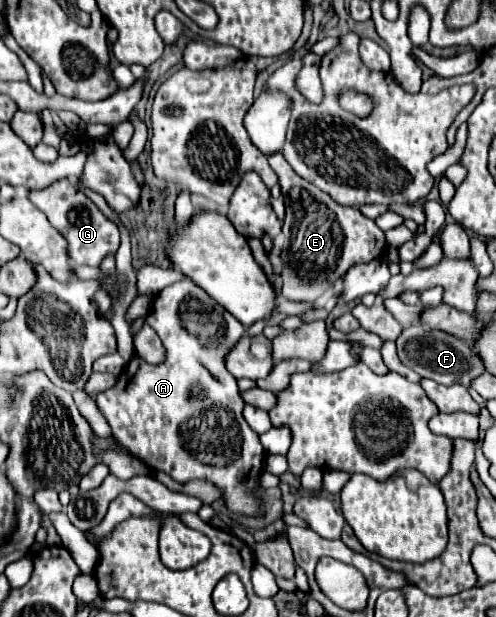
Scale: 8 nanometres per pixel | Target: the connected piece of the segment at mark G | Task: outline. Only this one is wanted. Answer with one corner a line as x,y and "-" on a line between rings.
67,178
53,182
45,190
31,190
29,200
47,216
51,226
61,232
67,240
69,262
71,264
87,264
99,266
107,254
115,254
119,248
119,230
113,222
109,222
101,210
83,194
79,192

